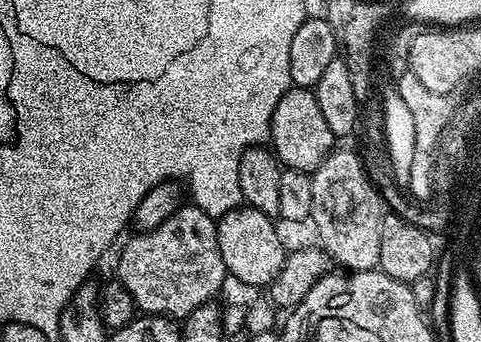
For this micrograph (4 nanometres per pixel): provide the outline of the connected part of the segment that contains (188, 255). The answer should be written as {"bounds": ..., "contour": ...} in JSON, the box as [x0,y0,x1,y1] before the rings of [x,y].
{"bounds":[116,206,229,318],"contour":[[[181,206],[177,212],[170,214],[170,218],[166,218],[166,222],[162,222],[162,226],[158,226],[158,230],[150,230],[149,232],[141,232],[133,235],[133,240],[125,239],[123,241],[124,249],[120,252],[120,261],[116,264],[116,272],[118,282],[132,296],[132,301],[137,306],[141,313],[149,316],[170,316],[173,318],[183,318],[190,315],[194,310],[198,310],[198,306],[203,304],[211,304],[217,299],[216,295],[220,292],[220,287],[223,286],[224,280],[229,279],[226,266],[222,262],[222,250],[218,250],[218,230],[216,229],[217,221],[210,214],[203,212],[201,208],[195,206]]]}

